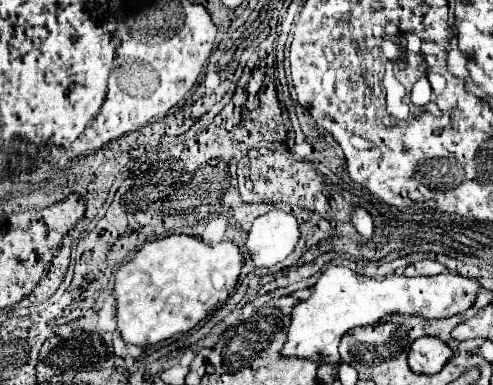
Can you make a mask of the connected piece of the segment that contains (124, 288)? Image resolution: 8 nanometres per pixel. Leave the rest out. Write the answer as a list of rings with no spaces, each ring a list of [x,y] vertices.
[[[171,234],[145,246],[119,268],[115,274],[115,298],[117,298],[117,330],[121,332],[127,344],[147,346],[171,338],[173,334],[189,332],[205,316],[215,312],[225,300],[235,292],[241,268],[245,264],[245,254],[235,242],[219,242],[215,246],[205,244],[197,236],[189,234]]]

